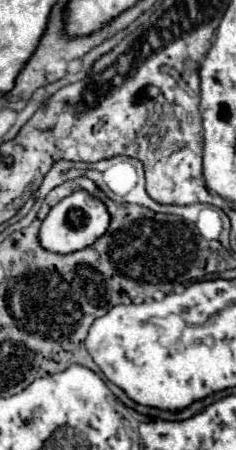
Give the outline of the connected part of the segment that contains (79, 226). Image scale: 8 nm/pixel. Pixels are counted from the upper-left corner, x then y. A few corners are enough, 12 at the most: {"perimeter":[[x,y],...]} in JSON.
{"perimeter":[[85,189],[41,223],[51,253],[73,253],[107,231],[111,215]]}

